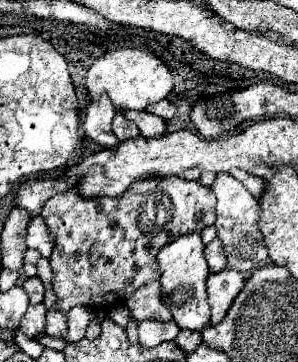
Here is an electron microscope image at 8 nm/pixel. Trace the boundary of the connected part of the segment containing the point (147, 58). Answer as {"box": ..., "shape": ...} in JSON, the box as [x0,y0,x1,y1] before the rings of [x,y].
{"box":[86,48,174,112],"shape":[[[118,48],[114,52],[108,52],[98,58],[86,74],[86,88],[90,98],[98,100],[102,94],[108,94],[116,112],[146,110],[150,104],[164,100],[170,94],[172,84],[174,82],[170,68],[152,52],[138,48]]]}

